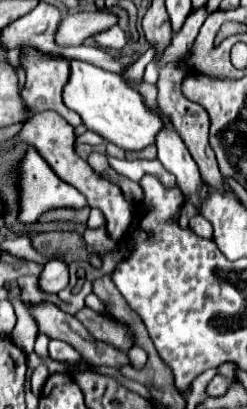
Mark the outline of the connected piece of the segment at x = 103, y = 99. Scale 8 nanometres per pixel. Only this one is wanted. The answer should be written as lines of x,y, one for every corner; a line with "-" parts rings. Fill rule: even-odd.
78,59
70,61
70,79
64,87
64,103
76,111
90,131
96,131
104,141
114,143
124,151
142,151
156,143
156,135
166,127
162,115
152,111
144,97
120,81
116,73
108,73
92,63

